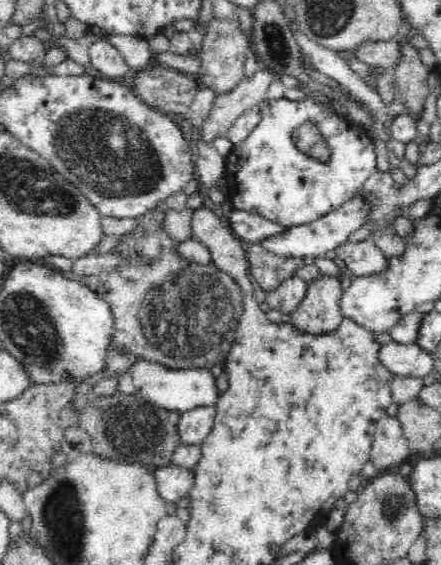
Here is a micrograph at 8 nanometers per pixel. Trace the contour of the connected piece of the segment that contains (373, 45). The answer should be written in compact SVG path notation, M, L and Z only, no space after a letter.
M373 41L364 42L353 50L355 57L374 67L396 68L401 62L402 47L396 41Z

